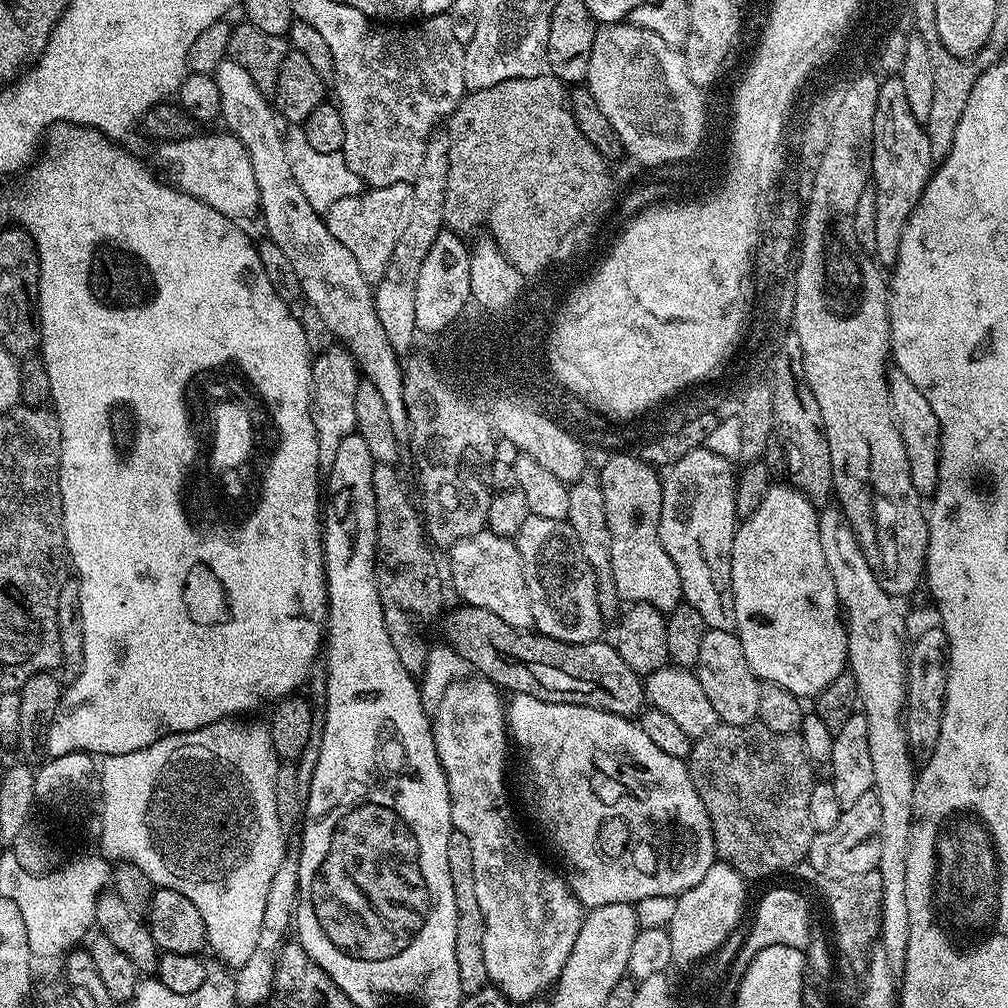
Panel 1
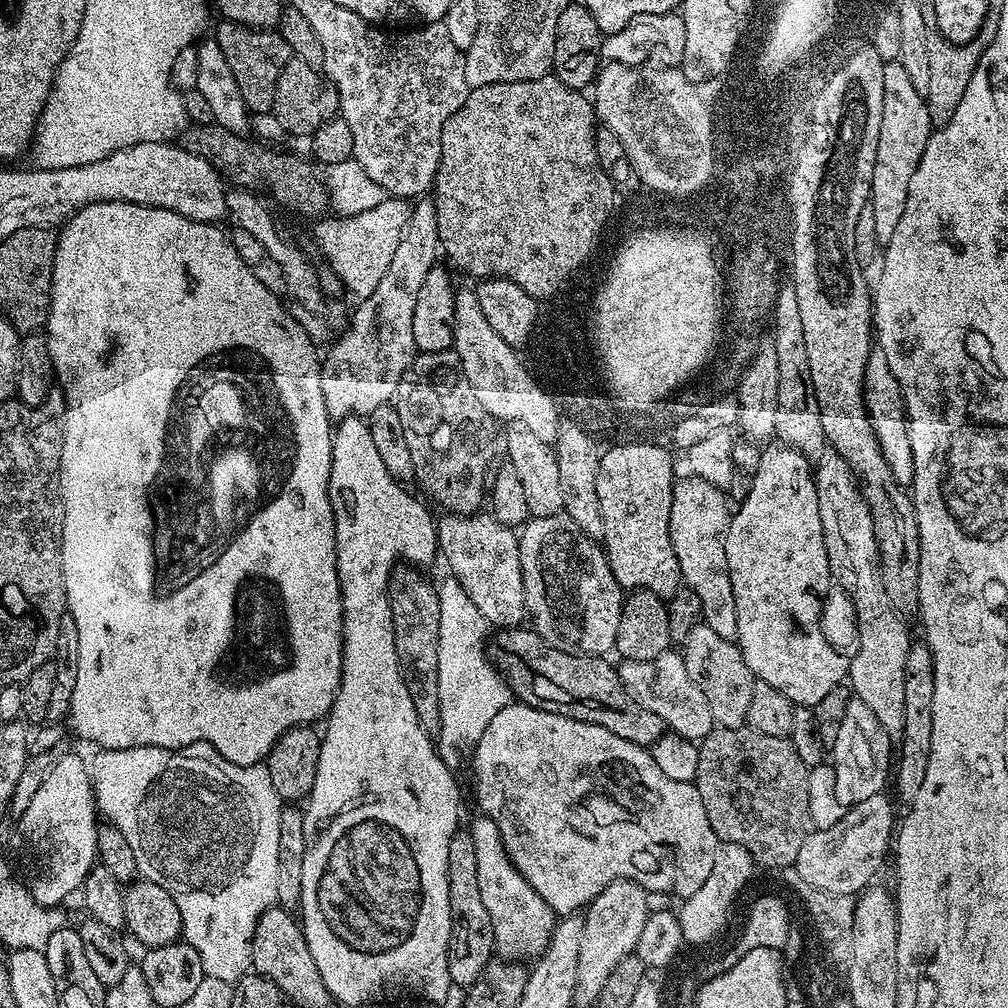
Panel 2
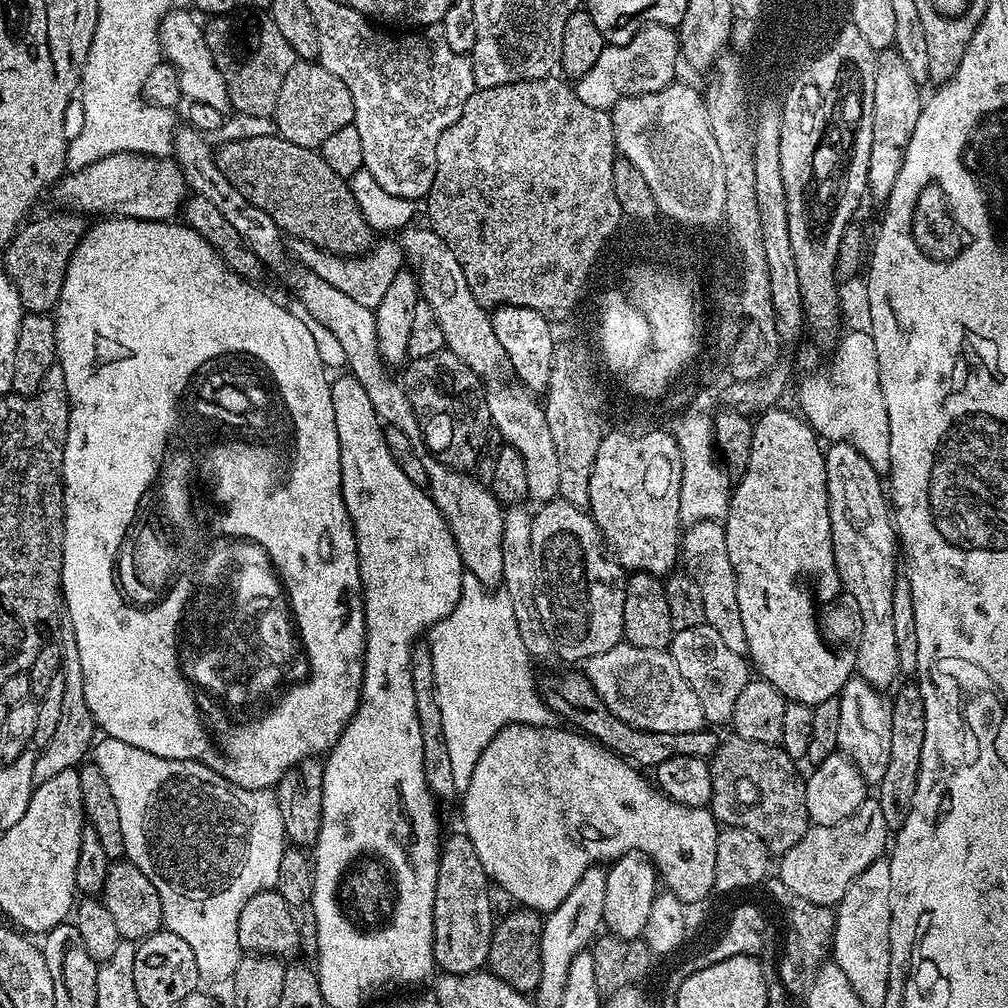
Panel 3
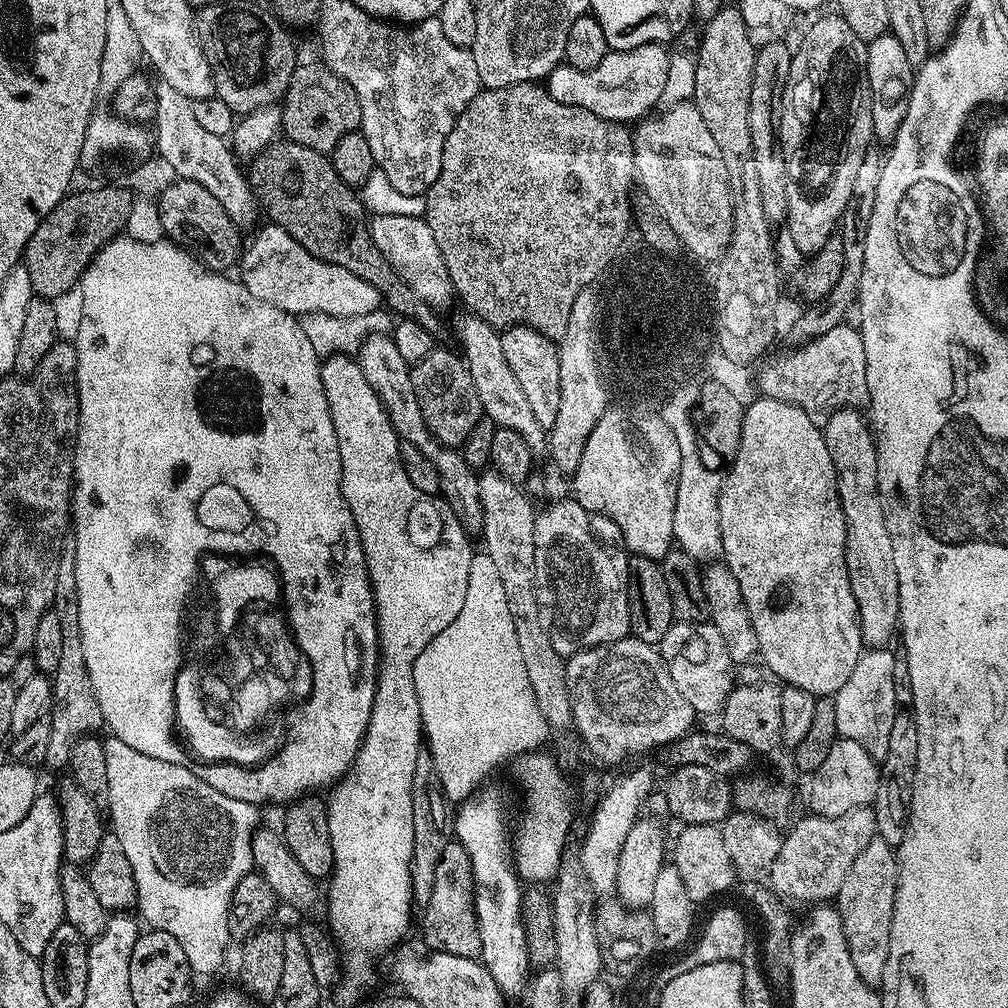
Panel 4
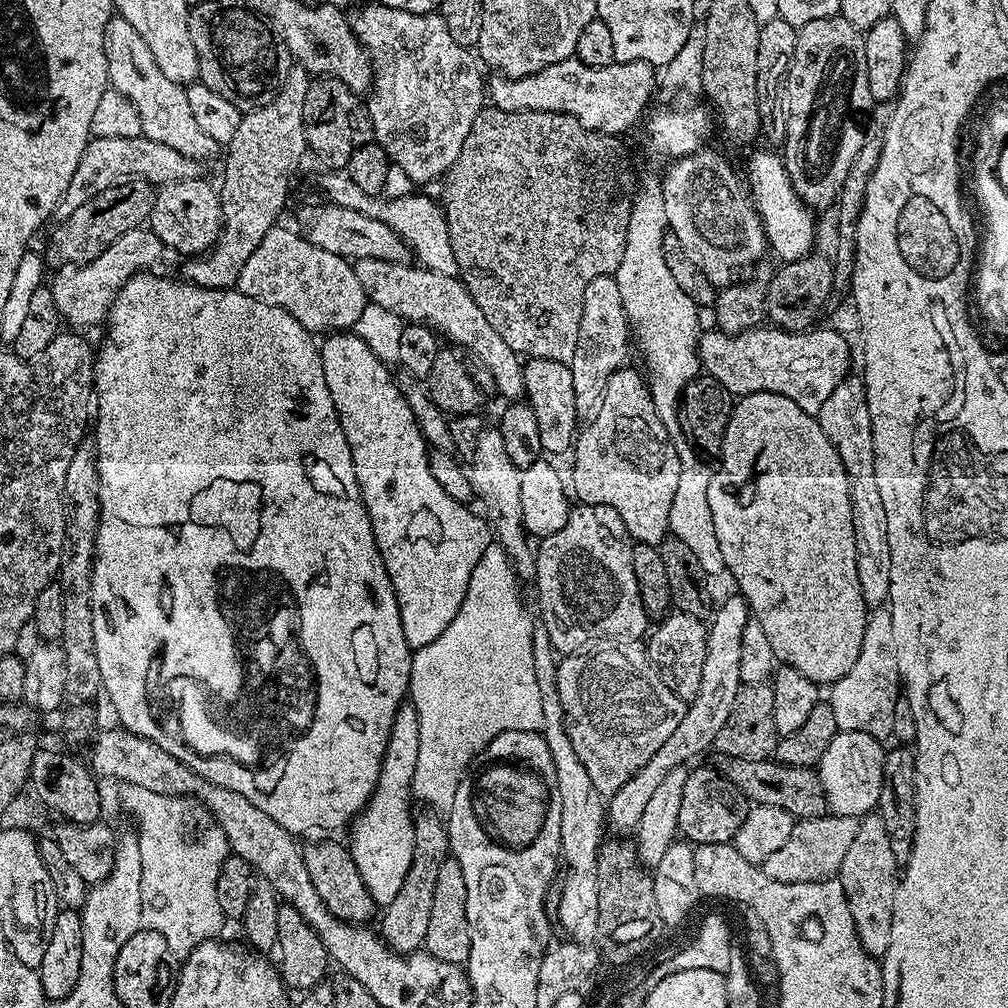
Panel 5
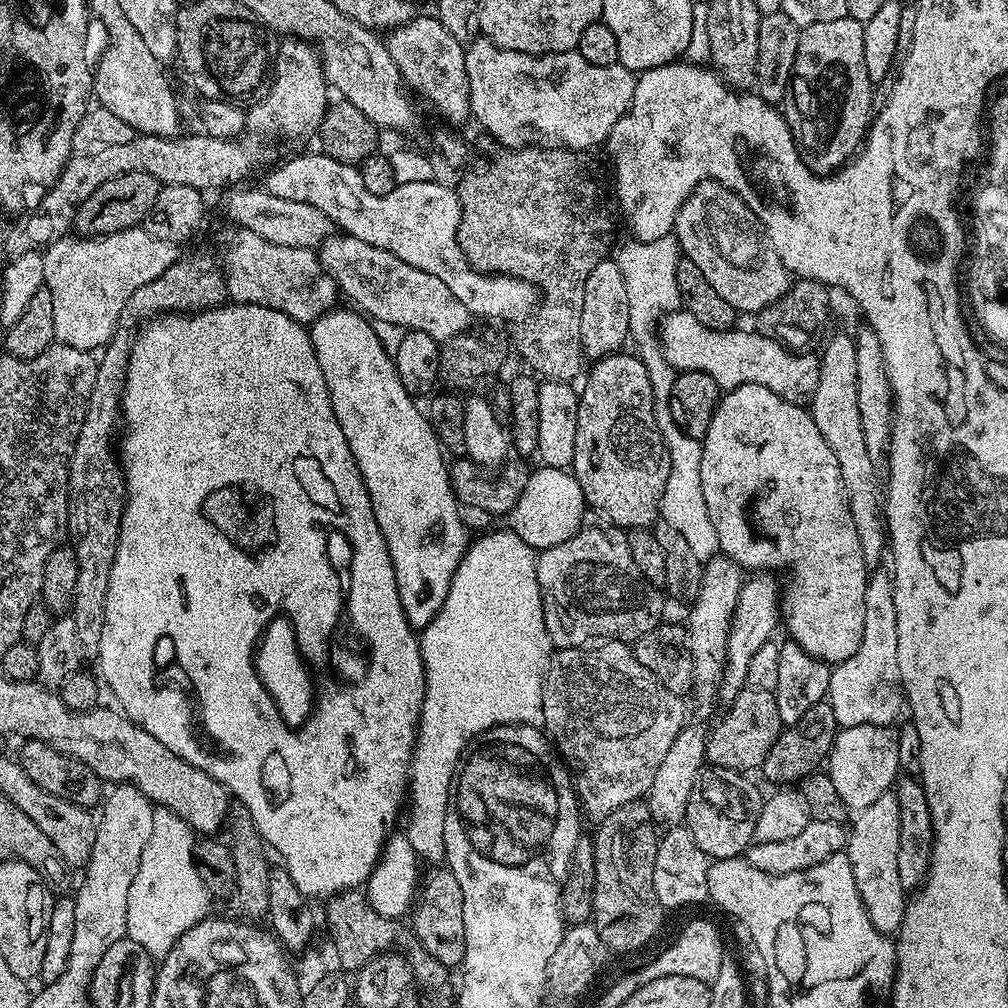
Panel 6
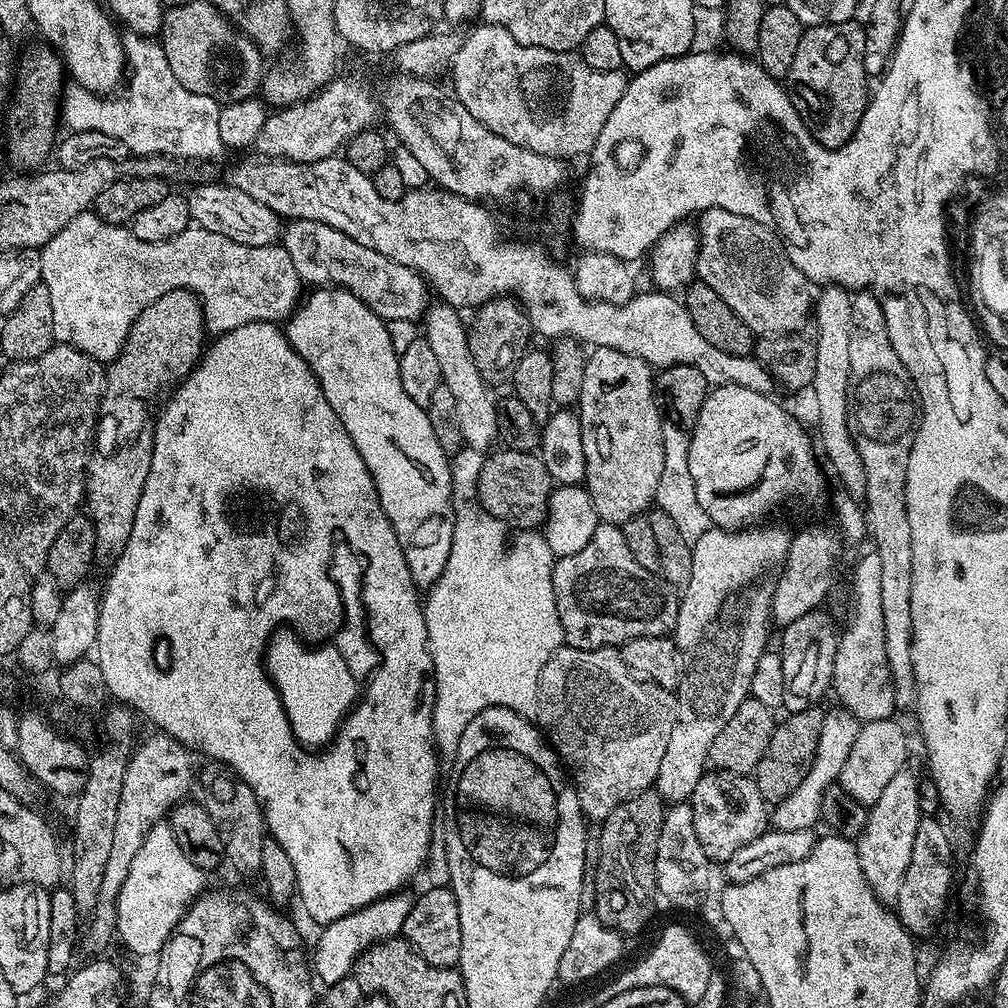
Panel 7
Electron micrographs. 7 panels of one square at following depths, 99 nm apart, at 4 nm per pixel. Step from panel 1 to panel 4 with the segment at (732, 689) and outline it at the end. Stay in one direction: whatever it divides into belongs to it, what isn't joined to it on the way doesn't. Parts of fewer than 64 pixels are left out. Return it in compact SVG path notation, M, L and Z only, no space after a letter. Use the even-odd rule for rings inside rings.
M673 622L670 630L666 630L666 638L660 640L658 651L666 670L670 670L670 678L674 678L674 686L678 686L678 694L690 702L693 713L719 713L723 709L734 687L734 665L730 650L726 650L726 642L722 642L722 634L718 634L718 626L710 622Z

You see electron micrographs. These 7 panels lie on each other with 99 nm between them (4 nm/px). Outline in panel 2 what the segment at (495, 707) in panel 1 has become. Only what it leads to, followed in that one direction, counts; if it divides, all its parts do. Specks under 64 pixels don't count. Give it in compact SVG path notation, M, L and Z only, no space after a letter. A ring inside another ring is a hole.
M477 815L475 819L470 831L478 858L478 890L482 890L482 902L486 906L486 914L490 914L490 926L494 926L495 951L499 955L501 952L508 960L535 961L552 940L552 930L558 917L510 862L498 834L498 826L482 815Z

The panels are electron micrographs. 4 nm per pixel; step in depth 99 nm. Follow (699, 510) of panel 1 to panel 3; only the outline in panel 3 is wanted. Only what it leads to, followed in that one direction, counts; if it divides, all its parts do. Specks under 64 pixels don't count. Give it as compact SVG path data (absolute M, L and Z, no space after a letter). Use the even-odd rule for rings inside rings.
M703 520L689 524L683 529L680 541L683 571L698 582L702 594L702 603L706 609L704 623L722 637L722 642L734 654L747 657L746 630L742 626L742 610L738 610L738 586L734 566L730 566L730 550L726 550L723 523L714 520Z

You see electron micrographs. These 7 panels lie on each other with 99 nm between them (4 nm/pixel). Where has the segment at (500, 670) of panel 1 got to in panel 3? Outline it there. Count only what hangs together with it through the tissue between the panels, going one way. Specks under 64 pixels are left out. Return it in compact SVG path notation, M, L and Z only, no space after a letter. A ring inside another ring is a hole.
M583 671L564 672L557 680L543 681L542 695L544 703L557 717L565 716L569 725L575 726L583 735L601 743L617 756L623 756L629 764L644 770L655 770L666 758L675 756L693 756L708 760L720 746L721 737L712 730L698 732L647 732L641 728L622 722L598 698L594 686Z

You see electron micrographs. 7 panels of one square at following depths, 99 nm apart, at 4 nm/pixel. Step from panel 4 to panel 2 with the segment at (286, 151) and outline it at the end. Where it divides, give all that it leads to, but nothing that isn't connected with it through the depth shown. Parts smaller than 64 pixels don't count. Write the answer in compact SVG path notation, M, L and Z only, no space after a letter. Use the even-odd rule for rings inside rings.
M218 123L190 124L176 139L177 147L204 157L218 172L240 188L264 188L284 207L302 215L321 217L330 206L330 193L321 175L302 158L254 144L249 137L226 130Z

